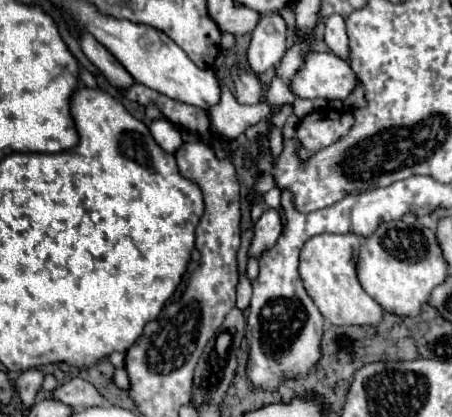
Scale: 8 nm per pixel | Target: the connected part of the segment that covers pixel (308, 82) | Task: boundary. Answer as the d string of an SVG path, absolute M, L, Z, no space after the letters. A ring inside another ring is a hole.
M309 51L303 67L291 81L291 91L303 99L347 99L361 85L351 65L333 55Z

